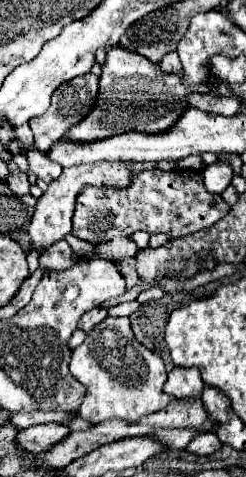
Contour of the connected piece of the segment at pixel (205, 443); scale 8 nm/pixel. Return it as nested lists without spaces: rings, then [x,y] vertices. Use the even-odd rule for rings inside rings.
[[[208,431],[208,433],[200,433],[198,437],[194,437],[186,449],[194,455],[212,455],[214,451],[218,451],[218,447],[222,447],[220,439]]]

